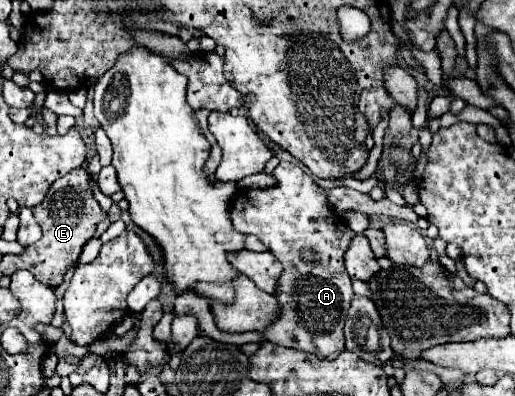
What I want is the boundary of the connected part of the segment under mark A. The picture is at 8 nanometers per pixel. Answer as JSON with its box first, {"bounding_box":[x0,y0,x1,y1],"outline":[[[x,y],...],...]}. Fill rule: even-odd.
{"bounding_box":[231,161,355,359],"outline":[[[281,161],[273,171],[273,177],[277,179],[275,187],[245,189],[245,193],[237,195],[231,207],[235,229],[245,235],[255,235],[285,267],[275,293],[281,303],[281,313],[263,335],[275,345],[313,353],[321,359],[335,359],[345,349],[343,325],[355,295],[351,277],[343,265],[343,255],[353,231],[345,221],[341,223],[335,211],[331,211],[323,189],[317,187],[299,165]],[[303,247],[315,249],[319,261],[305,263],[299,253]]]}

